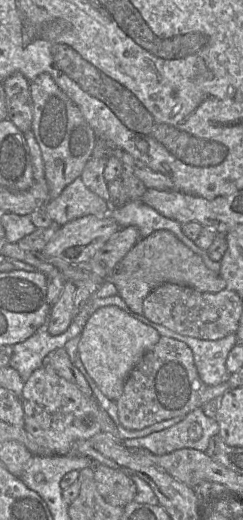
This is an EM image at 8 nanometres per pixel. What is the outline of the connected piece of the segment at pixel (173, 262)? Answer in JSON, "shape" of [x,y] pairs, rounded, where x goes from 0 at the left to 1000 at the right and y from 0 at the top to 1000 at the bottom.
{"shape":[[[650,442],[576,460],[473,510],[449,537],[535,596],[572,606],[588,604],[593,573],[630,556],[679,544],[860,563],[897,563],[930,554],[930,542],[905,527],[864,519],[823,492],[691,442]]]}

